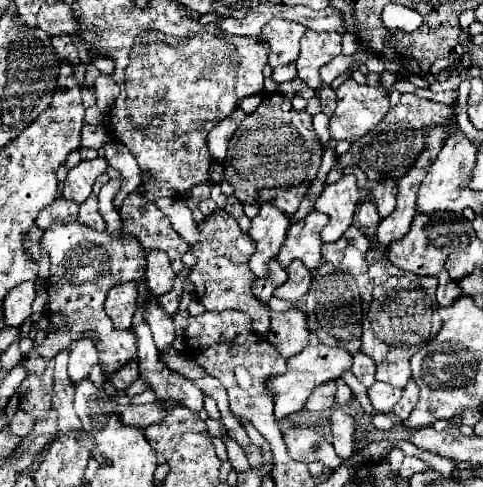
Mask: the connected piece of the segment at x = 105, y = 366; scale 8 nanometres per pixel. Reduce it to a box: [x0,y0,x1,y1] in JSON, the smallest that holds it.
[26,220,144,374]

